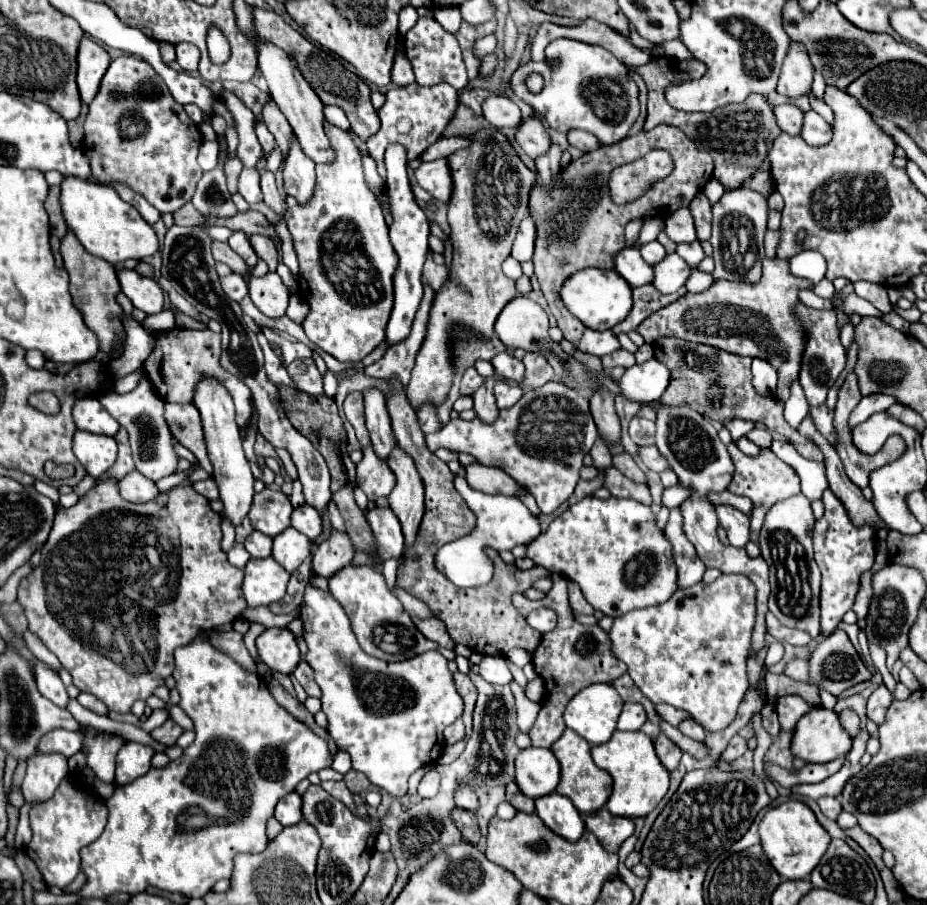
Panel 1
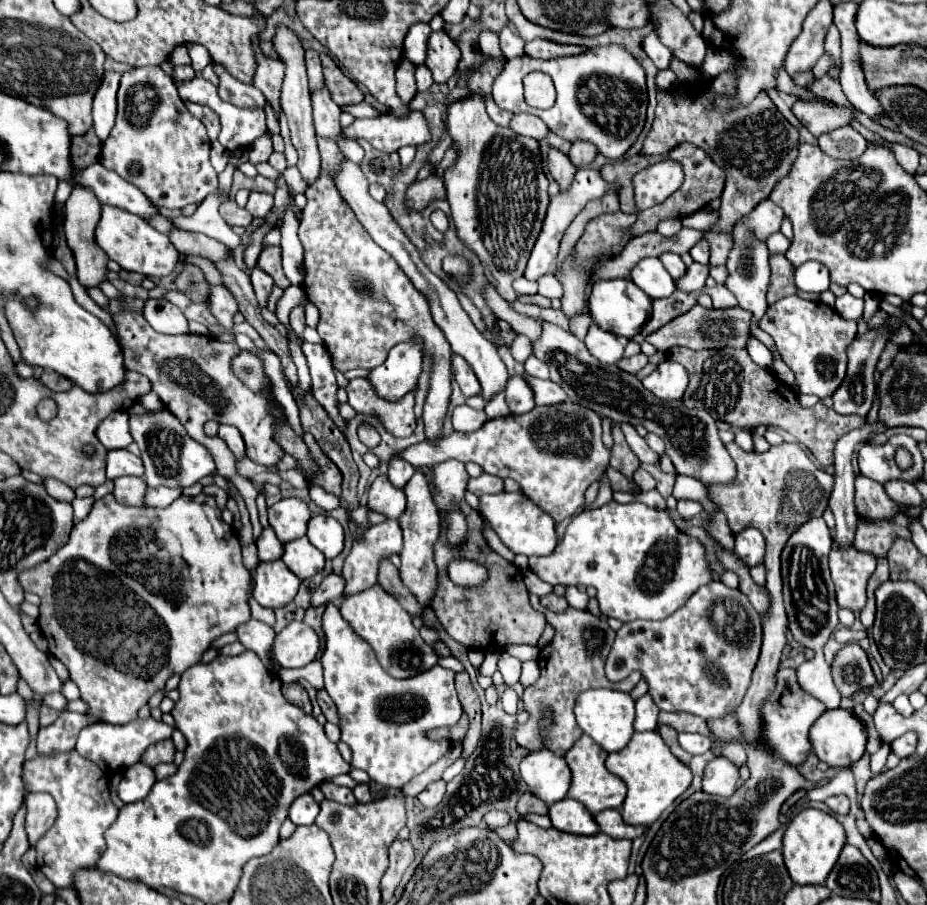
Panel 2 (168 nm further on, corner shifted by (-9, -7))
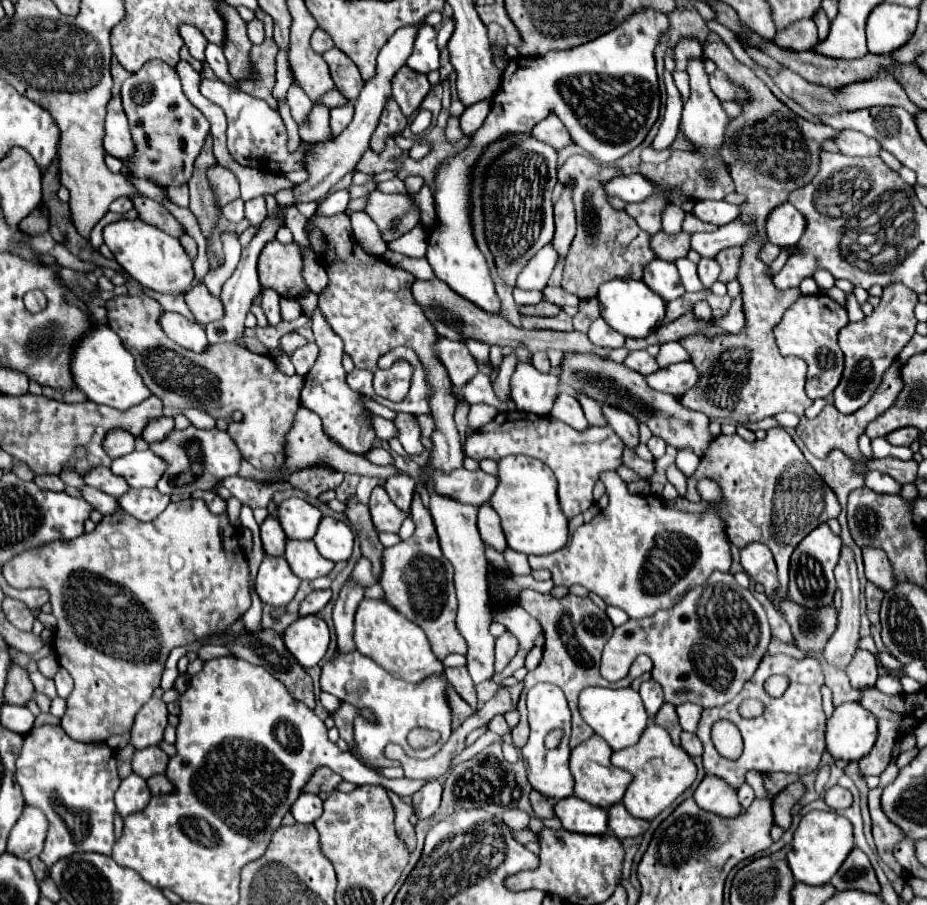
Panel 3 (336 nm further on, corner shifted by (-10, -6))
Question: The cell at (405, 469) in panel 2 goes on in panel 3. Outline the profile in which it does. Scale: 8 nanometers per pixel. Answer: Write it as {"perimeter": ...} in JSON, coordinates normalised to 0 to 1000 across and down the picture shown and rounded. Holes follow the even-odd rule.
{"perimeter":[[[427,525],[427,527],[421,527],[416,534],[414,534],[414,540],[416,545],[421,547],[423,556],[434,562],[438,569],[442,567],[442,556],[444,556],[444,549],[447,549],[447,529],[442,529],[440,525]]]}

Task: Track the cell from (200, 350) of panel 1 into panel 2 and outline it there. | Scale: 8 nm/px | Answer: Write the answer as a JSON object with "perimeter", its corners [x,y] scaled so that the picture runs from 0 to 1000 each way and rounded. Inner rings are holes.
{"perimeter":[[[124,347],[122,349],[135,393],[135,407],[156,413],[163,420],[165,431],[178,446],[178,451],[193,462],[204,482],[215,491],[223,493],[225,484],[219,477],[223,464],[251,469],[260,475],[266,506],[273,510],[294,517],[305,506],[305,495],[294,486],[292,460],[288,455],[288,442],[273,435],[251,411],[249,396],[258,389],[254,378],[236,378],[228,371],[176,371],[167,367],[154,347]]]}

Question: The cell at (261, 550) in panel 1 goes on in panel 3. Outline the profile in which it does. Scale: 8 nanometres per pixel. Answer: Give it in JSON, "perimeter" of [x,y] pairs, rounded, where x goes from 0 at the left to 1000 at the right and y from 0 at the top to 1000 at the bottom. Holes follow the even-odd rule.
{"perimeter":[[[293,569],[287,571],[287,576],[280,580],[280,591],[283,591],[283,602],[285,602],[285,609],[289,613],[296,613],[296,615],[302,615],[306,613],[306,602],[309,602],[309,591],[302,582],[302,576]]]}

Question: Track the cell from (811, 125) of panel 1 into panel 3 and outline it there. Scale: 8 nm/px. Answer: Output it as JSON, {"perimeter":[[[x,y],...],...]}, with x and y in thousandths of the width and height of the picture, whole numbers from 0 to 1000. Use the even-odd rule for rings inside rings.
{"perimeter":[[[915,143],[906,145],[906,149],[902,151],[902,160],[906,162],[906,169],[926,171],[926,173],[945,173],[951,167],[945,154],[926,145],[915,145]]]}

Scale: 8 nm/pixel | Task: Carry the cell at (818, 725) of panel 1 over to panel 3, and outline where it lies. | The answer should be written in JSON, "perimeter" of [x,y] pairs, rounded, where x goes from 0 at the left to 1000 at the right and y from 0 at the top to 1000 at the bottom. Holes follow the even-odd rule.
{"perimeter":[[[908,777],[891,799],[891,828],[900,839],[926,841],[943,825],[945,792],[928,777]]]}

